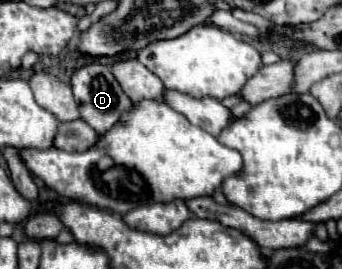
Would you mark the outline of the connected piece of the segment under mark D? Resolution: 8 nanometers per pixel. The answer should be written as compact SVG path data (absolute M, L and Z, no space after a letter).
M89 63L81 69L77 69L71 79L71 87L73 87L75 101L81 109L81 119L87 121L99 135L105 135L113 125L117 125L121 121L123 113L133 109L131 99L123 93L123 89L117 83L117 79L113 77L111 69L101 63Z

